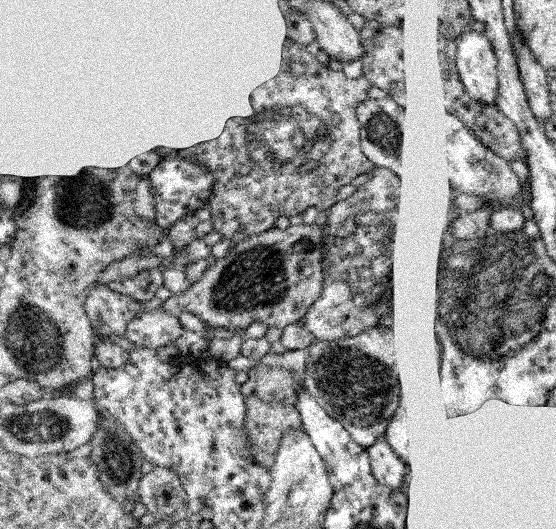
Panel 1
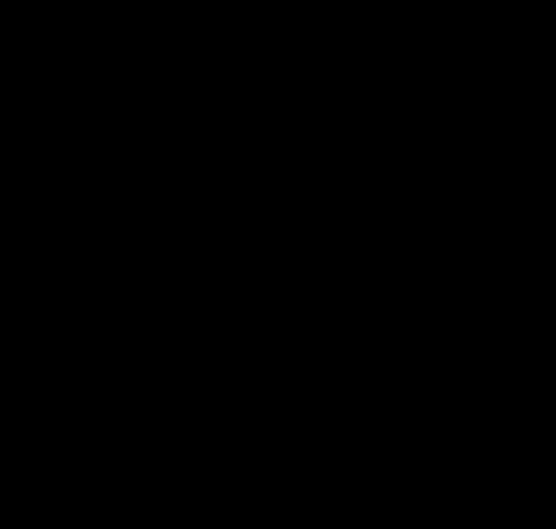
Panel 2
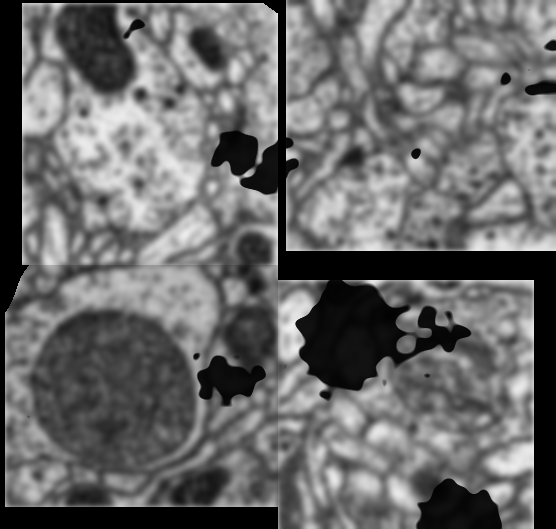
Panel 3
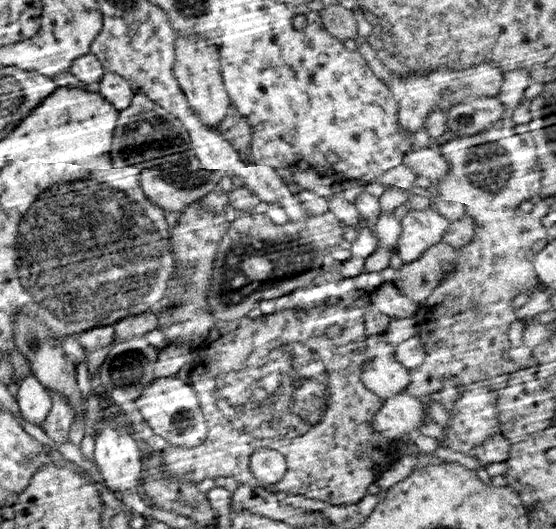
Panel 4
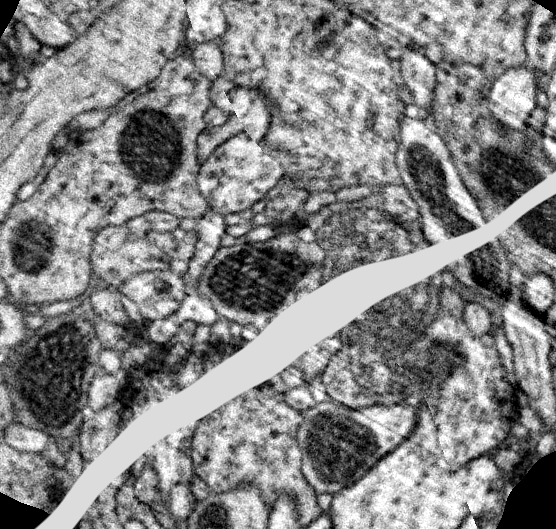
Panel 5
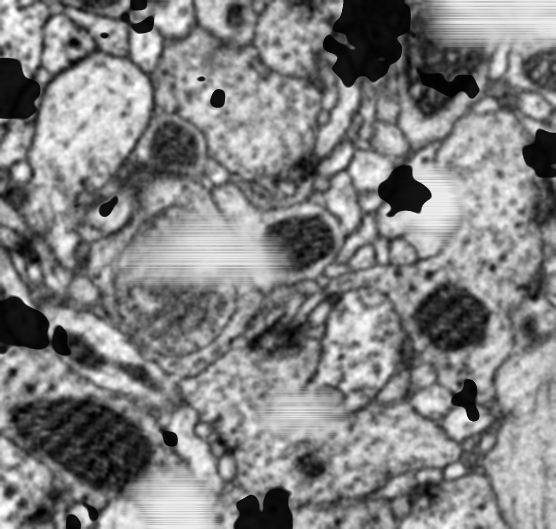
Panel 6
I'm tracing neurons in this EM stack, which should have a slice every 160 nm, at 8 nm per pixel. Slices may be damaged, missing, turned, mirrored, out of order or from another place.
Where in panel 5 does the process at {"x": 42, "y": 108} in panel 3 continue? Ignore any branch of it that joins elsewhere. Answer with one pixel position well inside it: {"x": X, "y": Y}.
{"x": 225, "y": 528}

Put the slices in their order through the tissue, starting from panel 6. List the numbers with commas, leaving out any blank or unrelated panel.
6, 5, 1, 4, 3

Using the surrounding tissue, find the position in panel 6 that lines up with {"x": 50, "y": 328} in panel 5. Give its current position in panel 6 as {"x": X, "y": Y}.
{"x": 445, "y": 101}

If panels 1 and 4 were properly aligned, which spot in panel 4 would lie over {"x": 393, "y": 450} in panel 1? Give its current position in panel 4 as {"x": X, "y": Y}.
{"x": 112, "y": 93}

